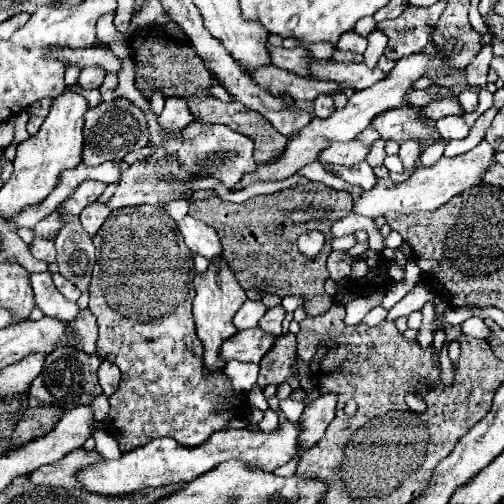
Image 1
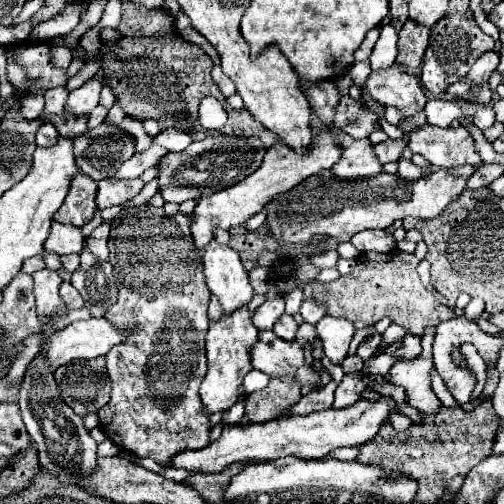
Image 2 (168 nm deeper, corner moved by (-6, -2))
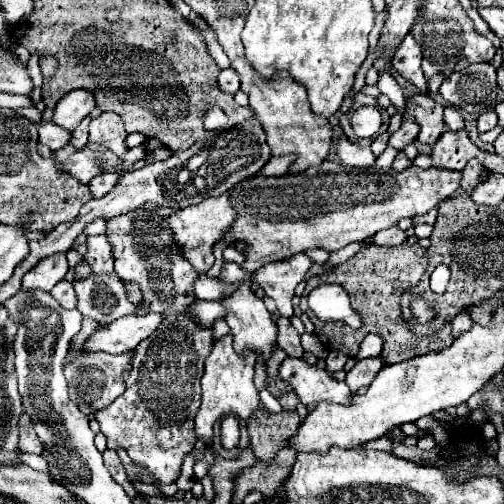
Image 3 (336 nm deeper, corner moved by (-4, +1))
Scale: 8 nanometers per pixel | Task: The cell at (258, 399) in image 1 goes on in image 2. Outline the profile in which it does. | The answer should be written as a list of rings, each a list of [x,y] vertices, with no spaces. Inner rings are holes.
[[[332,380],[321,389],[311,391],[290,409],[290,415],[306,415],[330,408],[334,401],[334,391],[337,386],[338,384]]]

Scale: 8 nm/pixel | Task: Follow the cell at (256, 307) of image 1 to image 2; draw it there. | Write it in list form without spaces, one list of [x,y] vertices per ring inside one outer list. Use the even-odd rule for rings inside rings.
[[[280,295],[277,299],[267,300],[256,307],[252,313],[252,323],[258,331],[271,330],[280,315],[284,313],[284,298]]]

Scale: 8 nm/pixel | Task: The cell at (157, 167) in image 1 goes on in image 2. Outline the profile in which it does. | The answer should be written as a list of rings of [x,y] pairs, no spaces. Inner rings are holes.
[[[132,179],[132,181],[118,181],[118,183],[110,183],[110,181],[100,181],[98,183],[98,195],[96,195],[96,203],[100,209],[106,207],[114,207],[114,205],[126,205],[130,203],[144,187],[142,179]]]

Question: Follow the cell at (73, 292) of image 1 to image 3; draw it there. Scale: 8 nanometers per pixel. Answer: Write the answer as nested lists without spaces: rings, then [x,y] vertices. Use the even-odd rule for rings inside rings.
[[[58,282],[52,292],[50,292],[64,308],[74,308],[76,306],[76,294],[74,294],[74,288],[72,288],[72,282]]]

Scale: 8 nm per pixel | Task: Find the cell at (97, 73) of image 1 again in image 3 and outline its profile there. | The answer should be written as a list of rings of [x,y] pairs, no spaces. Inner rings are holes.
[[[72,90],[72,92],[64,94],[62,100],[56,104],[52,122],[58,124],[58,126],[62,126],[64,130],[72,132],[80,124],[80,120],[90,114],[90,110],[94,106],[96,106],[96,102],[94,102],[92,92]]]

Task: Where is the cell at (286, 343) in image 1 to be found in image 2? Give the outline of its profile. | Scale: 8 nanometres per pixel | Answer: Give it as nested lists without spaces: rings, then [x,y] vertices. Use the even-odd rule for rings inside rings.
[[[274,379],[260,393],[252,393],[246,399],[246,415],[254,423],[278,419],[282,409],[300,401],[300,387],[298,383],[290,383],[290,379]]]

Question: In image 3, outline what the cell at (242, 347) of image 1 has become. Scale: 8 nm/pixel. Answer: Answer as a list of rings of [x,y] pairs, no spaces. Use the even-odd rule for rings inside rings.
[[[286,358],[280,364],[280,376],[292,384],[300,402],[306,406],[320,400],[338,402],[338,404],[352,402],[352,392],[344,380],[338,380],[326,370],[318,366],[310,366],[304,360]]]

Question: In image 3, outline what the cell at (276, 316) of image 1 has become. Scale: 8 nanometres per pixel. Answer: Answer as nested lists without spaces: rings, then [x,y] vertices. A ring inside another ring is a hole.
[[[278,318],[278,346],[288,354],[288,356],[296,356],[302,358],[302,346],[300,346],[300,336],[298,332],[292,328],[288,318]]]

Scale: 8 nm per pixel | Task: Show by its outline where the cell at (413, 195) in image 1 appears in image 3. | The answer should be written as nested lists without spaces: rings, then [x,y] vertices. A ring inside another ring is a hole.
[[[326,162],[324,166],[310,168],[308,172],[296,174],[296,176],[252,176],[246,178],[244,182],[238,182],[230,190],[230,204],[236,210],[236,220],[232,226],[222,234],[222,242],[236,244],[244,242],[246,250],[246,262],[242,268],[246,272],[254,272],[260,266],[290,258],[294,254],[306,252],[310,248],[342,248],[350,242],[362,242],[376,232],[396,226],[402,218],[412,218],[412,216],[422,216],[430,208],[434,208],[438,202],[448,198],[460,188],[460,178],[462,172],[446,170],[446,168],[428,168],[422,170],[418,166],[410,166],[402,172],[396,170],[374,170],[374,168],[348,168],[336,162]]]

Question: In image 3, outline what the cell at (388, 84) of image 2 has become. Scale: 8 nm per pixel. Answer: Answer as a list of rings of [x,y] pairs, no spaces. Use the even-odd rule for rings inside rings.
[[[416,94],[414,96],[414,110],[406,108],[408,112],[412,112],[412,116],[416,116],[418,124],[420,124],[420,134],[418,140],[422,144],[432,146],[444,132],[446,132],[446,124],[444,124],[444,106],[434,102],[430,96],[426,94]]]

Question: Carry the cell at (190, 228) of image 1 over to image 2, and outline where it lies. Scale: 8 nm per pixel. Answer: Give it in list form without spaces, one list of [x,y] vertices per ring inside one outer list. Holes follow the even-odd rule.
[[[216,237],[202,251],[206,283],[210,291],[220,299],[222,311],[232,313],[236,307],[246,305],[254,291],[248,283],[248,275],[240,263],[238,251],[228,245],[220,245]]]

